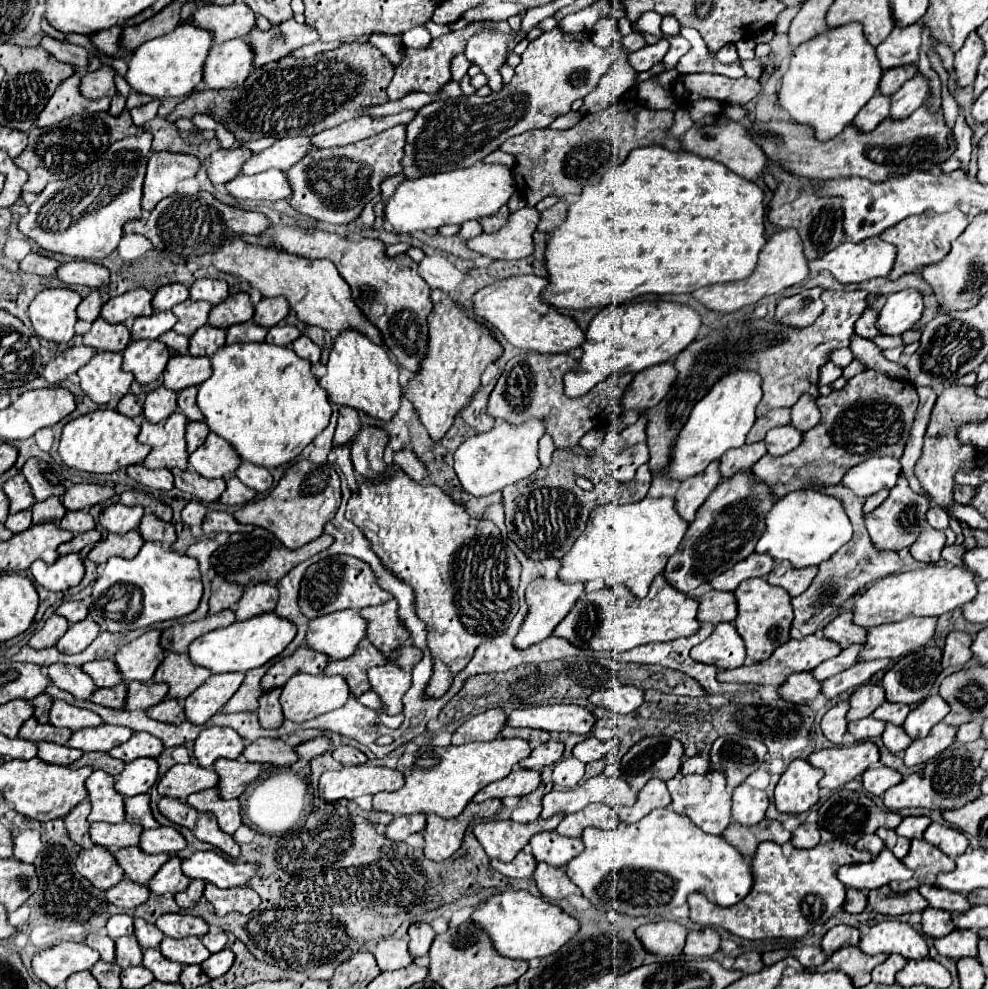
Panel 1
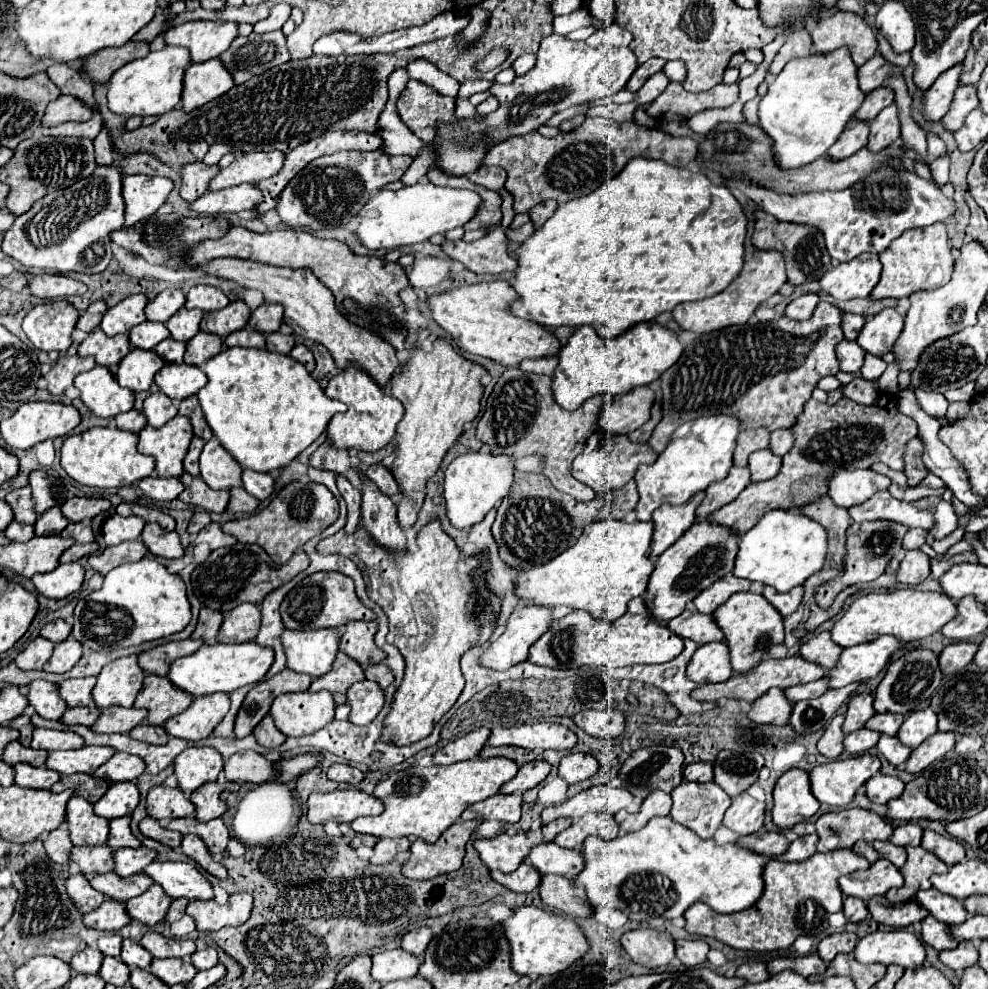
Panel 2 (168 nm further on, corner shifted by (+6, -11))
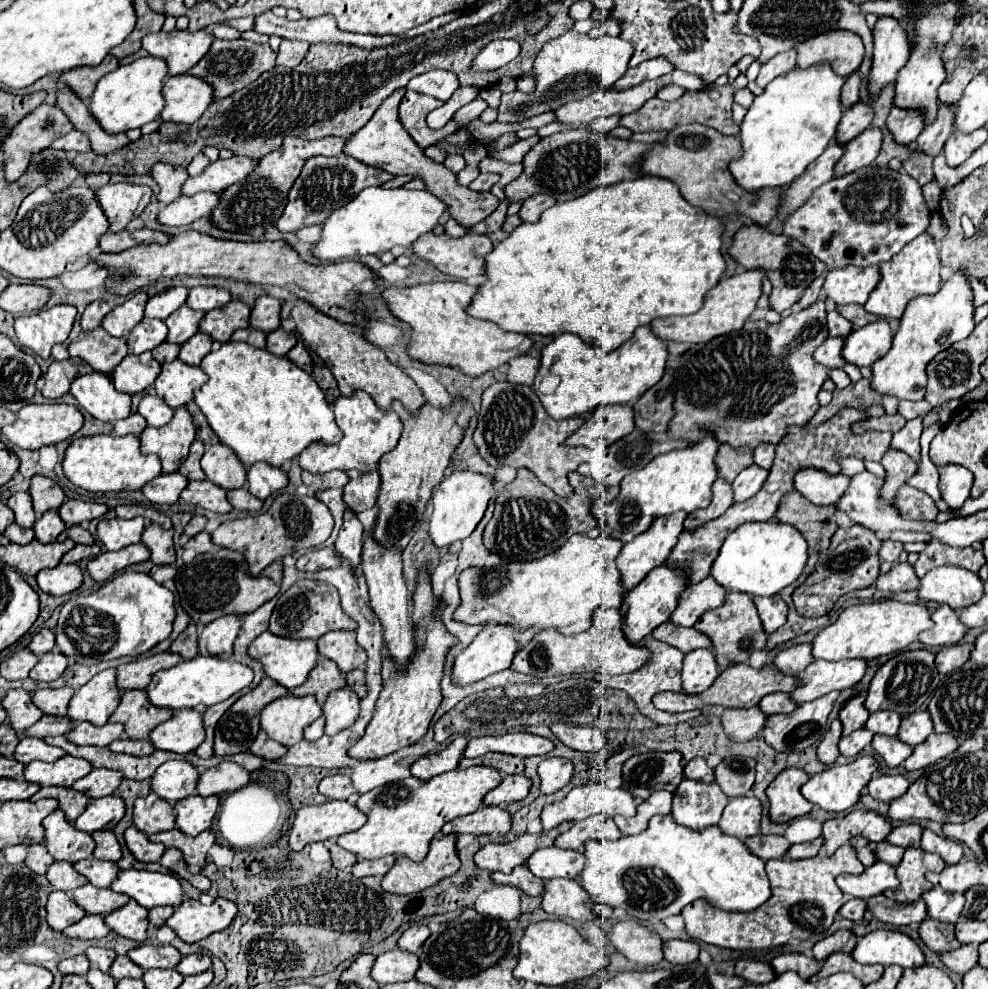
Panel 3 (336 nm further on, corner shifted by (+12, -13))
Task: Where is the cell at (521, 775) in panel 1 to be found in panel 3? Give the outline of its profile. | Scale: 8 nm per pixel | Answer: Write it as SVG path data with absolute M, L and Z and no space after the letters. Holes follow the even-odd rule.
M480 805L474 813L458 817L454 821L448 821L442 827L442 833L474 833L474 835L482 835L482 833L496 833L496 835L506 835L512 827L512 817L506 809L502 807L488 807L488 805Z

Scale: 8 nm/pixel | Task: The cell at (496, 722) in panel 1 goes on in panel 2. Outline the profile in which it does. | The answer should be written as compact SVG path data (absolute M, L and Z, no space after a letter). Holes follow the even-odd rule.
M478 727L472 733L456 739L456 741L450 741L442 749L438 749L432 755L432 763L434 765L452 765L452 763L458 763L458 761L474 759L480 753L480 749L486 745L488 735L490 735L488 729Z

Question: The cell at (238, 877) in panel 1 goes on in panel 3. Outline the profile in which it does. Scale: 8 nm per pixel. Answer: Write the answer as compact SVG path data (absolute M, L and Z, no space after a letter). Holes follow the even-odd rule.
M128 869L118 875L118 879L110 885L116 893L126 893L136 899L142 907L152 909L158 905L180 905L184 897L184 887L180 877L160 871L148 869Z

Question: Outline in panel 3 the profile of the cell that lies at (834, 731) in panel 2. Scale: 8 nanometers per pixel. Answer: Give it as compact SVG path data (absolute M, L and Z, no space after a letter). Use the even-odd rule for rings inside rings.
M834 719L834 721L830 723L830 729L828 729L828 733L824 735L822 743L818 745L818 751L816 751L816 753L818 753L818 759L820 759L822 763L832 765L832 763L838 759L838 755L840 755L840 751L838 751L840 735L842 735L842 725L840 725L838 719Z

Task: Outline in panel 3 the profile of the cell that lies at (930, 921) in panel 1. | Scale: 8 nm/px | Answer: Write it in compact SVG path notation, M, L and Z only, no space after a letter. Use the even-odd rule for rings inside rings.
M930 917L920 923L920 939L934 953L944 953L960 947L960 943L954 937L954 925L946 925Z

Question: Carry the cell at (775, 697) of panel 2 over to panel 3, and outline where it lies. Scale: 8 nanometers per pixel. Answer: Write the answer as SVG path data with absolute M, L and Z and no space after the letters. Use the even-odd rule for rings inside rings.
M758 705L750 709L726 709L722 715L722 725L732 741L744 743L754 739L762 731L766 719L768 715L764 715Z

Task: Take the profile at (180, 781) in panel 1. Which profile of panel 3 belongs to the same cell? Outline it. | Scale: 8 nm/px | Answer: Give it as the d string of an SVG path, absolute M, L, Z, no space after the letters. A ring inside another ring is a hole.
M140 797L134 803L134 825L146 835L158 831L170 831L176 825L174 807L164 799L156 799L152 805L148 805Z

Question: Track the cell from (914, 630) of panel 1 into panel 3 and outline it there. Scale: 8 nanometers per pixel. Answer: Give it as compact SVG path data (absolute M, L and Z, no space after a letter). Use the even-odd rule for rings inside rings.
M816 659L810 667L806 667L798 679L800 685L792 691L792 699L796 703L814 701L822 695L828 695L834 689L854 687L866 671L866 659L842 659L842 661L824 661Z

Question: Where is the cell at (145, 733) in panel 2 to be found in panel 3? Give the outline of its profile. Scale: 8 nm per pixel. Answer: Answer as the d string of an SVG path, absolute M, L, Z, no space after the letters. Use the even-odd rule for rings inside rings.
M116 739L110 743L110 749L116 753L130 753L136 757L154 753L154 745L144 739Z

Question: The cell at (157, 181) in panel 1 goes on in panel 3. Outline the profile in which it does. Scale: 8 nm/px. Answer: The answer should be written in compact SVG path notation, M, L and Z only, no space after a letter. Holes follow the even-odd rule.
M108 183L100 187L96 195L110 221L110 231L122 231L150 203L152 189L148 185Z

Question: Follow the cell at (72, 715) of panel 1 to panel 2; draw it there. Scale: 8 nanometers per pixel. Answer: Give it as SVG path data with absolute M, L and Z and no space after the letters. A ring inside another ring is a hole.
M34 729L32 735L32 749L44 749L44 751L68 751L68 749L80 749L84 741L70 731L54 731L54 729Z

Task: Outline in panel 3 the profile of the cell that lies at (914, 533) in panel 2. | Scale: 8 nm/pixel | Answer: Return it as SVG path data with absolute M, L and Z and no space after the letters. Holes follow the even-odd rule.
M884 541L884 545L882 545L882 549L880 549L880 559L882 561L890 561L890 563L894 563L894 561L898 561L898 555L904 551L904 543L900 543L900 541Z

